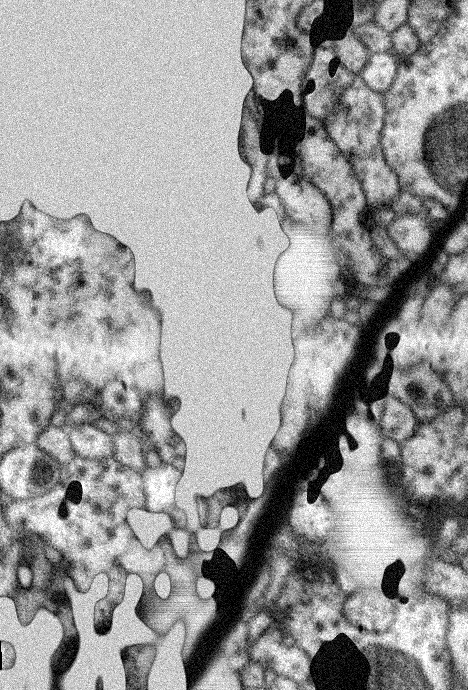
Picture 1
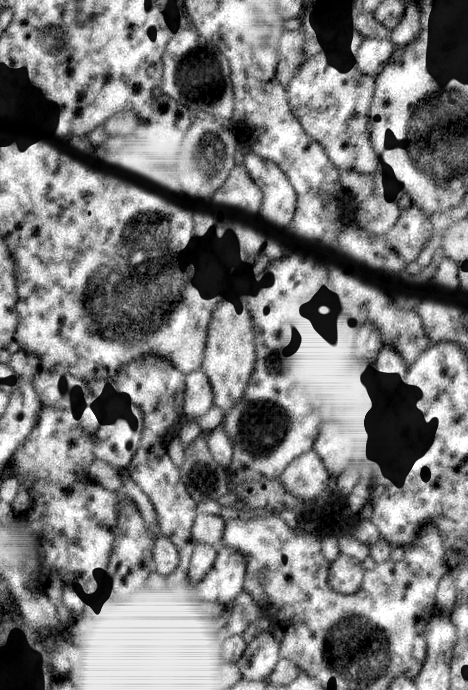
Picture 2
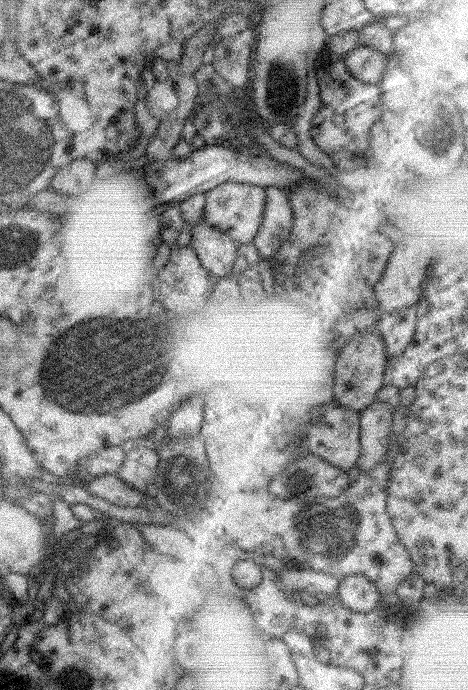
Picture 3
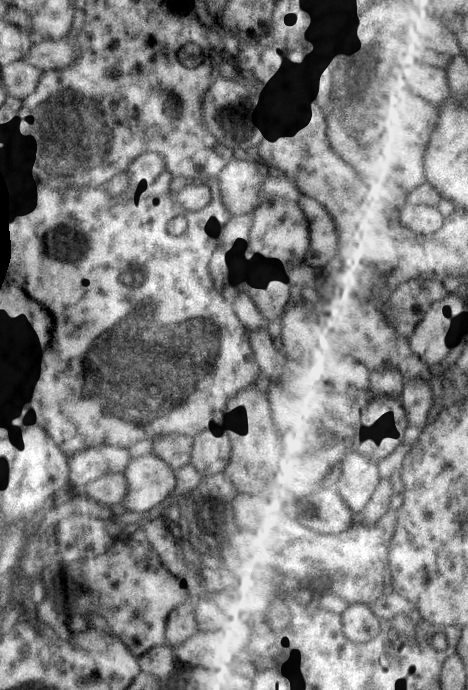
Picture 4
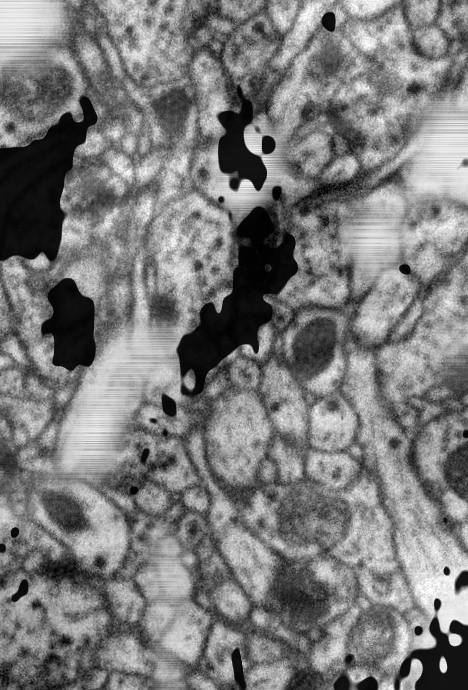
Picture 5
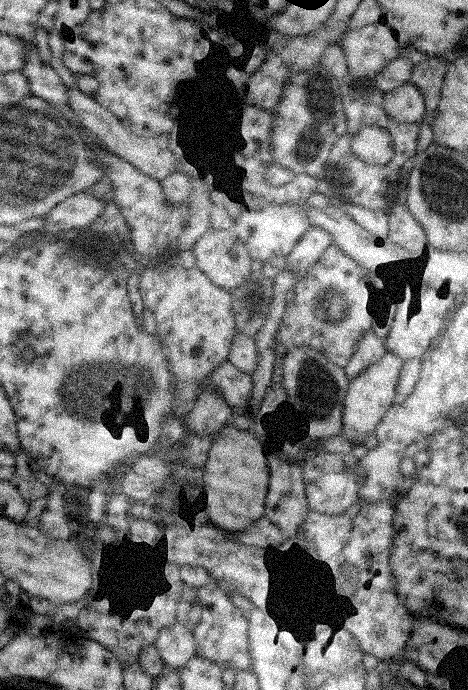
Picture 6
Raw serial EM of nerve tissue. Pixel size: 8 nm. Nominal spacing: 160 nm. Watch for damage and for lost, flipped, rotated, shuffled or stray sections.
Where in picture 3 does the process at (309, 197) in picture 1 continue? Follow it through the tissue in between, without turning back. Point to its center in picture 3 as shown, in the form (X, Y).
(275, 226)

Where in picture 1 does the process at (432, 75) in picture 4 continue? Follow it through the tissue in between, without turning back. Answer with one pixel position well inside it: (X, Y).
(378, 72)

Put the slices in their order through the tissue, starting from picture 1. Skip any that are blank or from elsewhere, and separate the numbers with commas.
1, 2, 4, 3, 6, 5

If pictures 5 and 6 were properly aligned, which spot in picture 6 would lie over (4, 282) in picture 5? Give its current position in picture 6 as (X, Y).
(0, 355)

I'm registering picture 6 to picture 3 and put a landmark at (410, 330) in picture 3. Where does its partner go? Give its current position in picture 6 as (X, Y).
(412, 392)

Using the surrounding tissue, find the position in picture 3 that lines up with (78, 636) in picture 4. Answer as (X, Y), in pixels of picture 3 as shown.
(78, 638)

